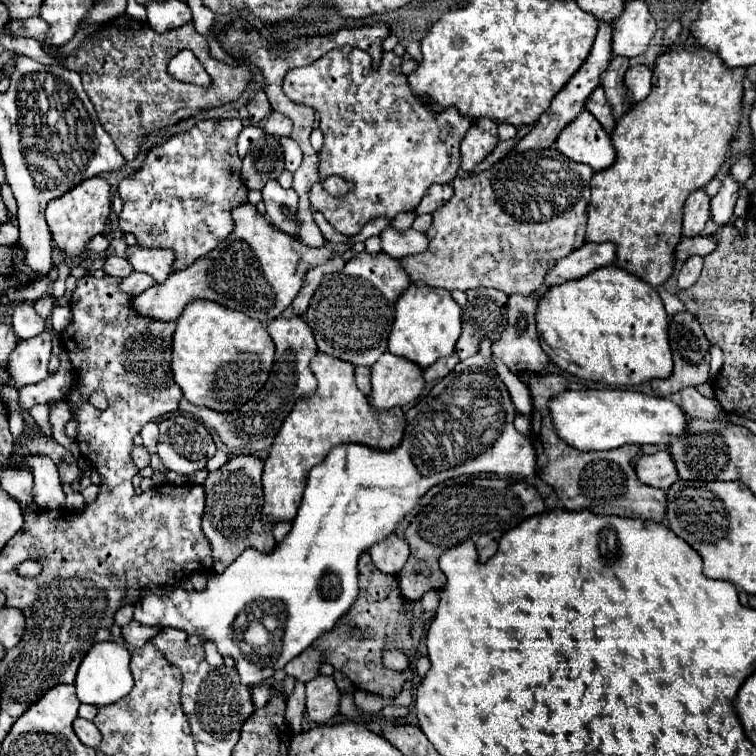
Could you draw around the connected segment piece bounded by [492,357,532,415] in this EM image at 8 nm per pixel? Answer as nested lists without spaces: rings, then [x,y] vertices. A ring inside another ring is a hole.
[[[492,357],[492,365],[494,365],[494,371],[500,377],[500,381],[504,381],[506,389],[510,389],[508,393],[510,393],[510,397],[514,401],[516,411],[524,413],[524,415],[530,415],[530,411],[532,411],[532,399],[530,399],[528,387],[512,371],[508,371],[508,367],[498,357]]]

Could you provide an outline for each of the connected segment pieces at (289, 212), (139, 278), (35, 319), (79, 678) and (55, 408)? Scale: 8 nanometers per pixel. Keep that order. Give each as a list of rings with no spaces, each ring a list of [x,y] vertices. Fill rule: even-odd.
[[[268,181],[262,189],[262,201],[266,205],[266,217],[284,233],[296,235],[294,213],[298,207],[298,195],[294,189],[282,189],[278,181]],[[292,219],[292,223],[290,223]]]
[[[132,273],[132,275],[128,275],[126,279],[122,279],[122,283],[120,283],[120,289],[124,291],[124,293],[132,293],[132,295],[140,295],[140,293],[144,293],[144,289],[150,289],[152,285],[156,285],[156,281],[152,279],[152,277],[148,277],[148,275],[144,275],[144,273]]]
[[[32,301],[18,303],[18,307],[14,309],[14,315],[12,315],[12,325],[14,325],[14,333],[20,339],[36,337],[38,333],[42,333],[46,329],[46,321],[34,311]]]
[[[102,641],[96,645],[96,649],[90,649],[88,655],[84,655],[84,661],[80,663],[78,675],[76,675],[76,691],[78,699],[88,705],[110,705],[122,699],[134,685],[132,673],[130,673],[130,651],[122,645],[116,645],[114,641]]]
[[[52,399],[50,401],[50,429],[52,429],[52,437],[64,445],[66,449],[70,449],[70,453],[74,457],[80,457],[80,451],[78,451],[78,445],[76,441],[68,439],[66,433],[64,433],[64,427],[70,419],[70,407],[66,405],[64,399]]]

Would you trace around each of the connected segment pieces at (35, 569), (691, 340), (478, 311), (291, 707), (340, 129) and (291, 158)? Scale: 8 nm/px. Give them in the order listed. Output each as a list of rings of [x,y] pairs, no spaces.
[[[24,561],[20,567],[18,567],[18,573],[22,577],[36,577],[40,573],[40,563],[38,561]]]
[[[678,313],[674,317],[670,317],[670,347],[672,347],[672,355],[674,355],[674,373],[660,381],[654,379],[652,391],[656,397],[670,397],[678,391],[682,391],[684,387],[696,387],[700,383],[708,383],[710,381],[710,343],[704,337],[704,331],[700,327],[700,323],[696,321],[694,315],[690,313]]]
[[[470,289],[466,291],[468,305],[462,321],[462,335],[456,343],[456,355],[464,361],[478,351],[482,337],[492,341],[504,331],[508,297],[496,289]]]
[[[298,681],[294,687],[292,697],[288,699],[286,705],[286,721],[292,729],[292,733],[302,733],[302,723],[304,723],[304,711],[306,711],[306,697],[304,697],[304,685]]]
[[[340,47],[332,49],[308,67],[292,69],[284,77],[284,93],[292,101],[310,105],[320,113],[320,129],[324,133],[324,147],[320,151],[320,177],[324,179],[328,175],[340,175],[352,183],[352,189],[340,197],[330,195],[320,185],[320,181],[312,185],[310,191],[312,207],[324,213],[326,221],[346,237],[358,235],[370,219],[394,219],[398,213],[414,211],[432,183],[450,183],[460,169],[460,141],[470,129],[472,119],[460,115],[454,107],[434,115],[412,93],[408,77],[400,73],[400,63],[402,59],[390,51],[382,55],[380,67],[374,69],[366,51],[356,47]]]
[[[282,137],[280,139],[282,147],[284,147],[284,157],[286,157],[286,169],[290,173],[294,173],[300,163],[302,163],[302,149],[296,145],[296,141],[292,141],[290,137]]]

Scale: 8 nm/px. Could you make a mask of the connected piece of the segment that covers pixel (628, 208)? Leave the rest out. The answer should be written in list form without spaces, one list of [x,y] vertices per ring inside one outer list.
[[[696,45],[664,49],[654,65],[650,95],[626,113],[610,133],[616,147],[616,161],[608,169],[594,173],[590,181],[592,197],[588,205],[586,243],[614,243],[616,265],[652,287],[664,285],[674,271],[674,253],[682,239],[684,201],[692,191],[704,187],[726,161],[730,139],[738,129],[742,113],[744,75],[746,69],[730,69],[718,55],[708,49],[696,49]]]

